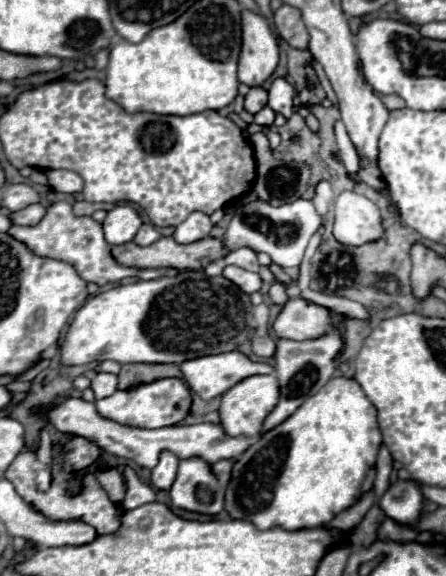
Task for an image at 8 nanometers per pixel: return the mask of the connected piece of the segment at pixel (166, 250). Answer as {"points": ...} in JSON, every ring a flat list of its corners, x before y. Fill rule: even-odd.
{"points":[[160,238,150,246,138,246,134,242,126,242,112,248,112,256,120,266,126,268,176,268,176,270,200,270,214,260,220,260,228,254,222,250,222,242,218,238,202,238,192,244,178,244,174,238]]}

